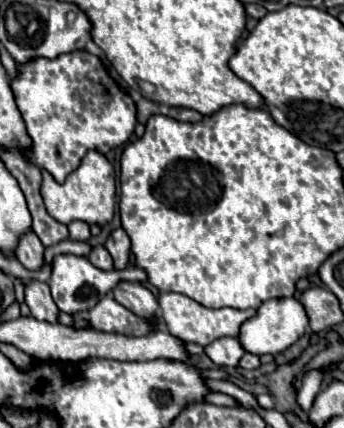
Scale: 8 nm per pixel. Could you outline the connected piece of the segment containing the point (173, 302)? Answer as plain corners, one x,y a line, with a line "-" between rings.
163,292
163,296
159,294
159,306
161,306
163,322
165,322
167,330
171,332
171,336
179,338
185,344
193,342
199,346
207,346
221,336
239,336
241,324
255,314
255,310
237,310
237,308
213,310
213,308
205,308
203,304
191,300
183,294
177,294
177,292

